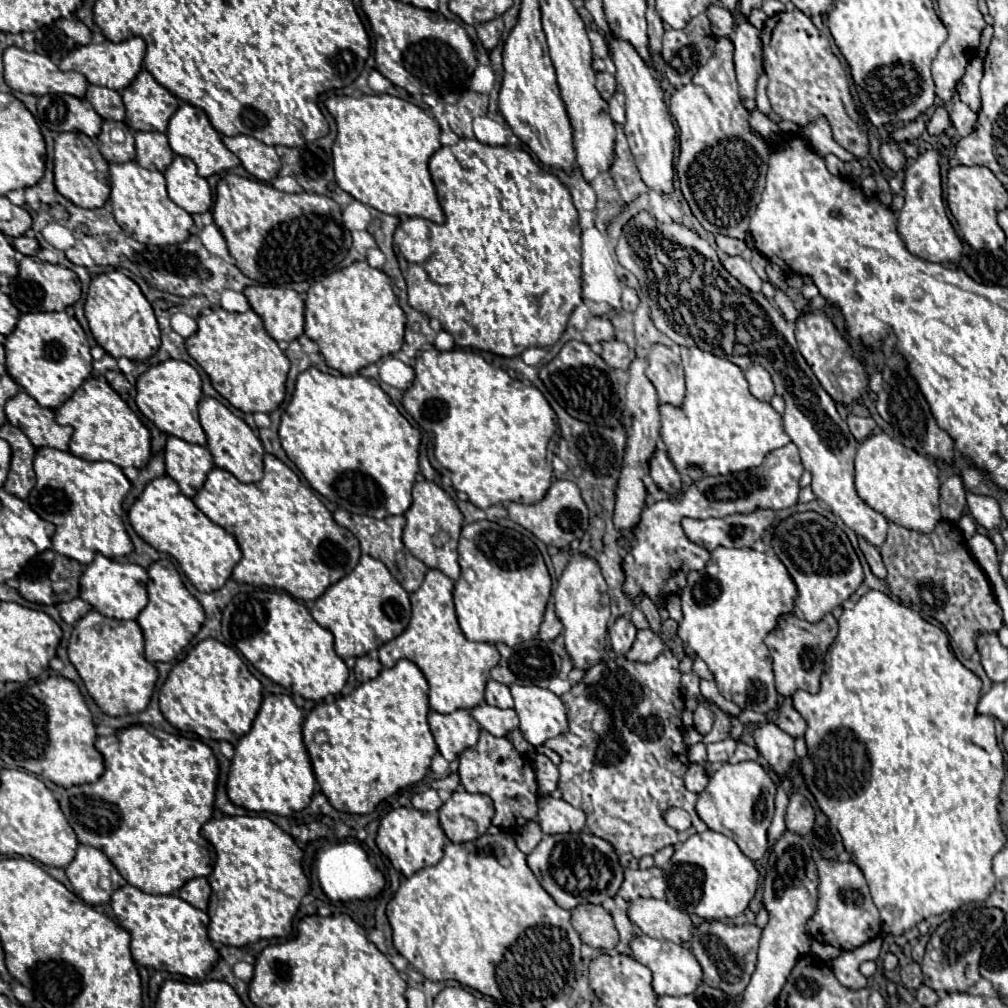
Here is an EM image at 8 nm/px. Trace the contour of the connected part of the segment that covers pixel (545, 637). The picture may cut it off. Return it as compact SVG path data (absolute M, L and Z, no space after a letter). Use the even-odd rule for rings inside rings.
M551 599L549 605L547 605L547 609L545 609L541 627L539 627L539 639L545 641L545 643L549 643L549 641L553 641L561 631L563 631L563 625L561 625L561 621L555 617L555 611L553 611L553 599Z

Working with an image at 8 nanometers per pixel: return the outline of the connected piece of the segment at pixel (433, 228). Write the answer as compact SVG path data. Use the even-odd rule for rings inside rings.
M459 139L455 145L443 145L439 151L433 153L429 159L429 173L433 179L433 185L437 189L437 197L441 203L441 209L445 213L445 223L437 225L423 218L405 218L393 233L393 243L397 245L397 261L401 267L401 273L407 281L407 295L409 305L427 317L433 317L441 323L441 329L445 329L457 347L471 347L477 351L491 351L501 357L517 357L529 347L549 347L555 345L561 337L561 333L567 327L571 311L583 303L581 299L581 227L577 219L577 209L571 201L571 195L567 187L551 173L543 171L529 153L515 147L491 147L485 143L479 143L477 139ZM413 221L423 221L421 229L413 229Z

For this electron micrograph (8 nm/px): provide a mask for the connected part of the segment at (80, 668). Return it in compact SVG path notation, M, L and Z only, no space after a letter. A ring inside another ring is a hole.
M91 609L75 623L67 653L89 695L103 713L121 717L141 713L147 707L155 689L157 669L143 657L143 633L139 633L139 625L135 625L135 621L109 619Z

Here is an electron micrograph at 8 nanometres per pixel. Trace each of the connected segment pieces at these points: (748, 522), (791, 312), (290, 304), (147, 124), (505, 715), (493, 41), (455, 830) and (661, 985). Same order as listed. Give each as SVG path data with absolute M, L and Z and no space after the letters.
M757 509L749 515L727 515L723 519L681 519L685 535L699 547L713 551L717 547L751 547L761 539L763 531L775 521L771 509Z
M775 287L775 303L777 303L777 307L781 309L781 313L787 317L787 321L797 321L797 317L799 317L799 311L795 309L795 305L793 305L793 301L779 289L779 287Z
M251 285L243 289L251 309L263 319L265 331L275 341L293 341L303 335L305 303L293 289Z
M141 69L135 81L121 91L121 99L125 103L125 123L133 131L163 133L171 113L179 107L179 99L161 87L145 69Z
M481 703L475 709L471 709L471 715L483 729L487 729L495 737L505 737L507 733L519 727L519 717L515 717L513 709L499 709Z
M489 21L489 23L479 23L479 25L477 25L477 37L479 37L481 45L485 47L485 51L491 53L491 51L495 49L495 45L499 43L499 37L501 37L501 35L499 35L495 23Z
M453 791L449 801L445 801L439 807L439 823L441 823L441 829L443 829L443 833L449 841L465 843L465 841L473 841L475 837L487 833L493 813L495 813L493 801L487 795L467 793L467 791Z
M639 935L631 941L631 951L639 963L643 963L645 967L651 969L653 989L657 995L687 995L687 993L693 993L701 985L701 977L703 977L701 965L699 965L699 961L695 961L693 953L683 945Z

